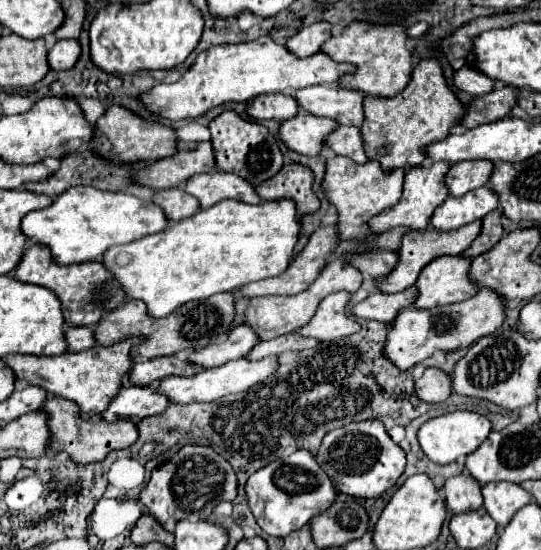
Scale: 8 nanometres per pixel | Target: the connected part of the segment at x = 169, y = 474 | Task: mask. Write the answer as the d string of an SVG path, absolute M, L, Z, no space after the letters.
M184 445L168 463L152 471L148 485L140 491L140 501L156 521L168 519L206 519L220 501L232 501L236 497L236 475L224 457L212 447Z

